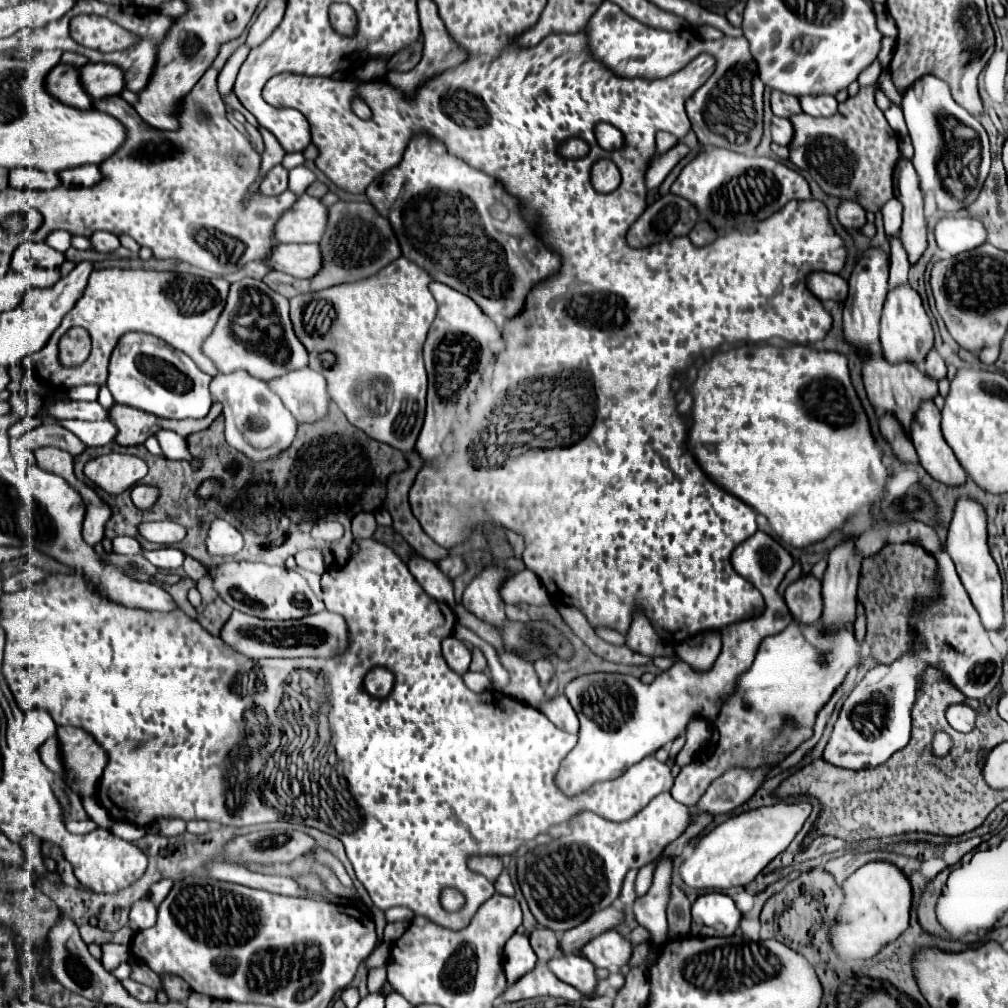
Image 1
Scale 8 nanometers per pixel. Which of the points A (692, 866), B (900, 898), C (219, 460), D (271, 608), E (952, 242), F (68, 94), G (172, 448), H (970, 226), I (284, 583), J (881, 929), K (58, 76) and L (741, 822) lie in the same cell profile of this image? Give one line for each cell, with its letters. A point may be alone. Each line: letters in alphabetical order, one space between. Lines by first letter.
A L
B J
C
D I
E H
F K
G

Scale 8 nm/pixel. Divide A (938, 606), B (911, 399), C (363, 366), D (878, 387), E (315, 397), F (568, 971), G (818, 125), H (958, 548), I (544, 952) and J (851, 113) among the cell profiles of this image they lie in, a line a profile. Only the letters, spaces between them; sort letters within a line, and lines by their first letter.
A
B D
C
E
F
G J
H
I

